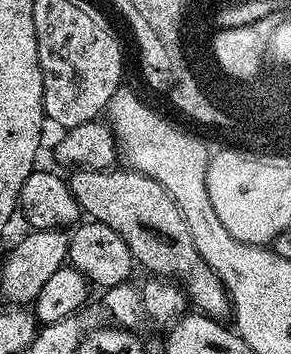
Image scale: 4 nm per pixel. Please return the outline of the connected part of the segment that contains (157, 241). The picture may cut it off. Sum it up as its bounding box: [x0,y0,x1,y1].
[67,167,232,322]

